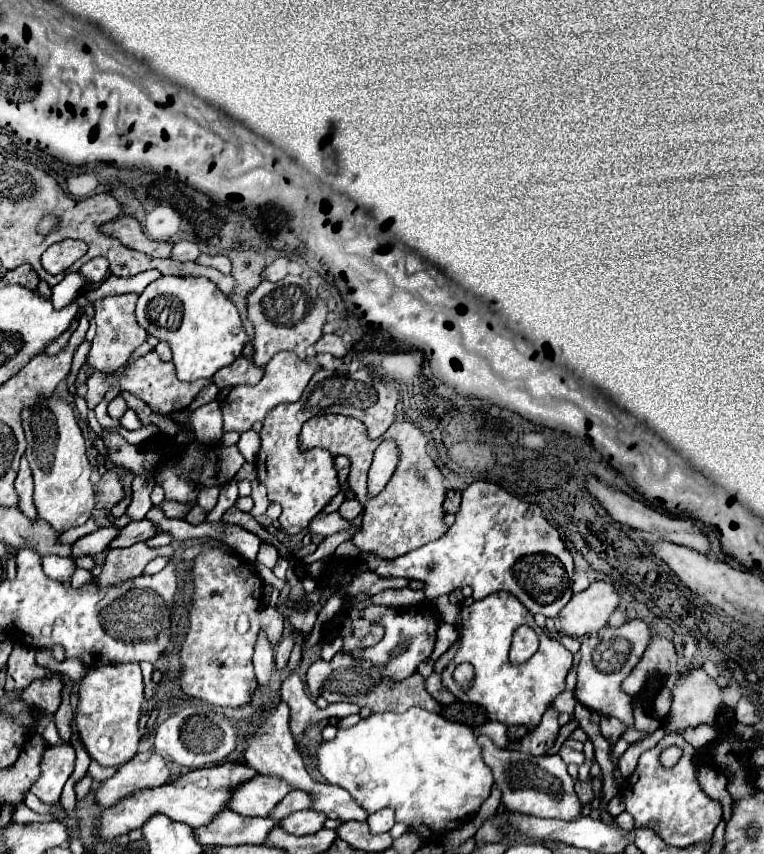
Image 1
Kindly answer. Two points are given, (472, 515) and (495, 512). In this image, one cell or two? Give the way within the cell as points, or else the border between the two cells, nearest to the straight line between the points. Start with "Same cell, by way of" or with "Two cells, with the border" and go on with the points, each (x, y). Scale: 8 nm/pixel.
Same cell, by way of (471, 518)

